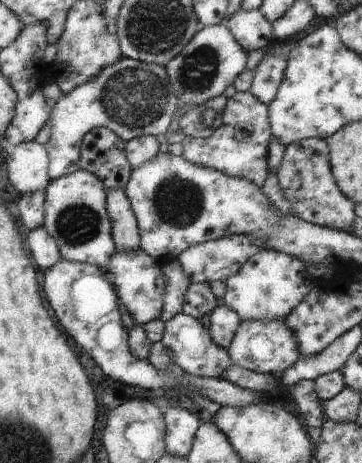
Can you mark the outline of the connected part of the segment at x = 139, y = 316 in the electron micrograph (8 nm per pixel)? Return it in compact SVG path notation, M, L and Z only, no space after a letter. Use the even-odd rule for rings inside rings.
M140 248L131 253L115 252L108 261L106 272L108 272L117 300L123 304L136 325L145 325L159 319L163 303L162 292L165 287L161 264L162 262L150 258Z

